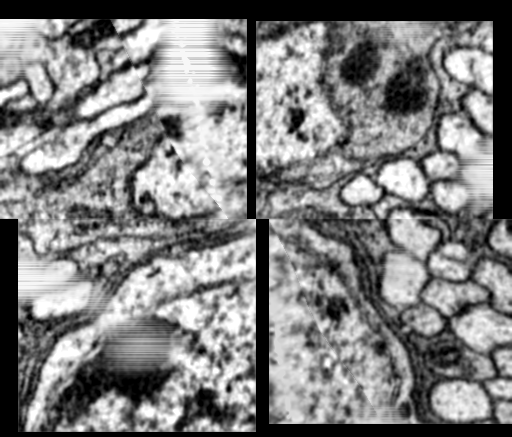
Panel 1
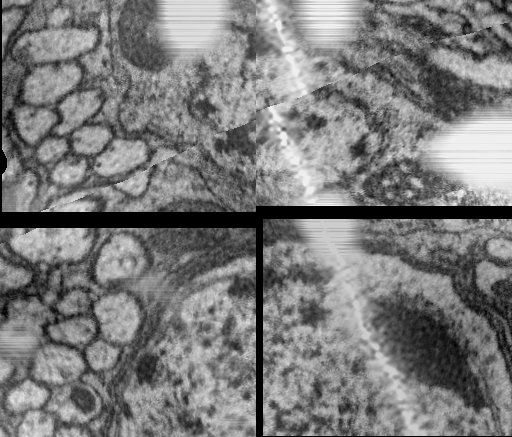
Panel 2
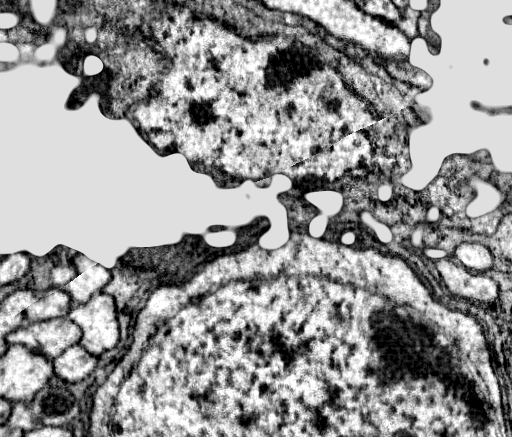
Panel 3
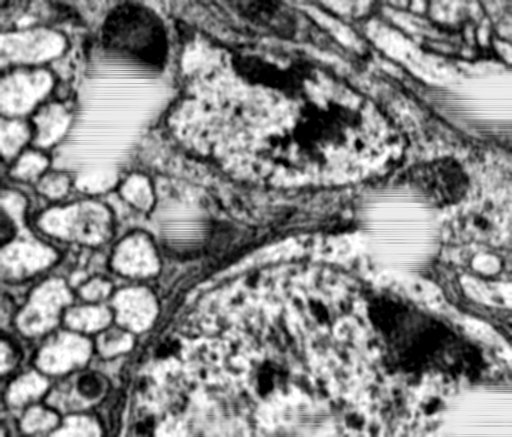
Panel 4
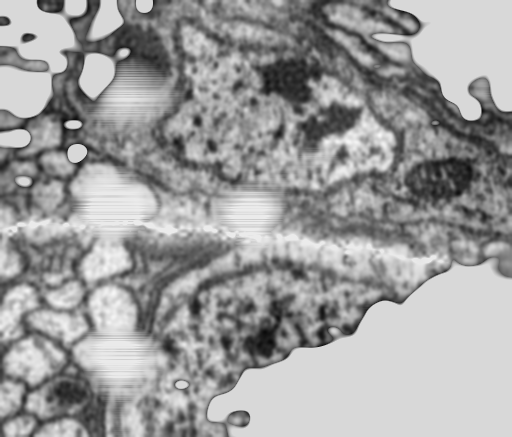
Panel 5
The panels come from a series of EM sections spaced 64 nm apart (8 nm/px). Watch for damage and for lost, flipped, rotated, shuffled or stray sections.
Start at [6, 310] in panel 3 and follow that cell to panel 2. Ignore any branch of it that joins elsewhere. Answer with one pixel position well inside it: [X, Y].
[25, 316]

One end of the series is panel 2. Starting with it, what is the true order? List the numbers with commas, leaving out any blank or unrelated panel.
2, 4, 5, 1, 3

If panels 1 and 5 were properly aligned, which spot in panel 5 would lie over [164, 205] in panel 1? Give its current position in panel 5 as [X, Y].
[362, 165]

